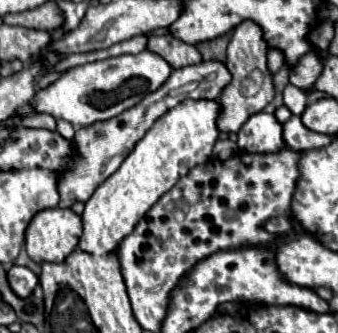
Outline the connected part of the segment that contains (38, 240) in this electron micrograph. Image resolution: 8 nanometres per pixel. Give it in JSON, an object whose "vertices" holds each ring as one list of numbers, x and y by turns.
{"vertices":[[63,207,43,209,31,219,25,231,25,247,35,263,59,263,77,247,79,235,81,217,77,213]]}

